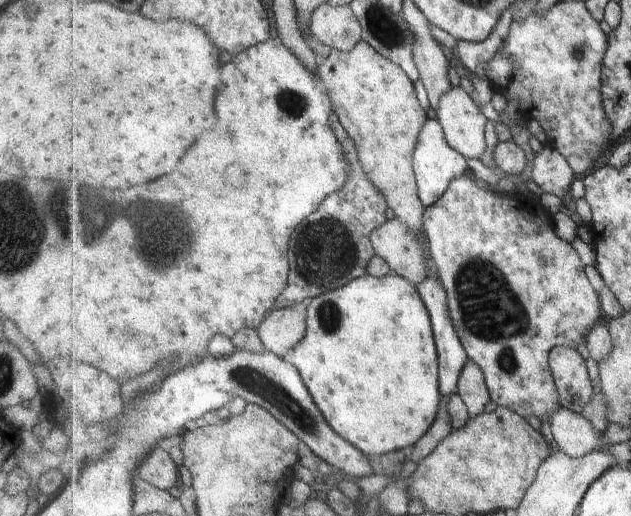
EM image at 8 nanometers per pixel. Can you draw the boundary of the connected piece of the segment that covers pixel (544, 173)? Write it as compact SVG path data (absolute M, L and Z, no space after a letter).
M545 145L544 150L540 154L536 154L535 161L531 163L532 169L532 180L541 186L544 192L556 195L560 199L565 197L565 193L570 189L571 183L575 180L576 171L569 165L568 159L552 145Z

